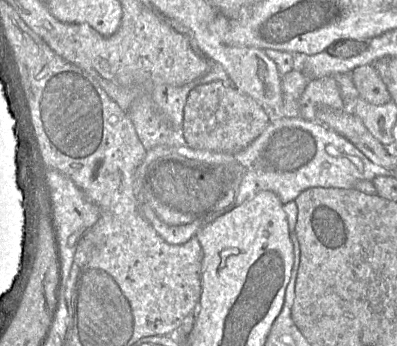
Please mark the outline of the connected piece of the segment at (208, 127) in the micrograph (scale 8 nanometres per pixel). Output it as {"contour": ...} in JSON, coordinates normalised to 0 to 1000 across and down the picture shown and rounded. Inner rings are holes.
{"contour":[[[559,234],[504,243],[476,272],[463,312],[463,410],[489,431],[597,442],[617,431],[670,370],[680,344],[668,312],[587,246]]]}

